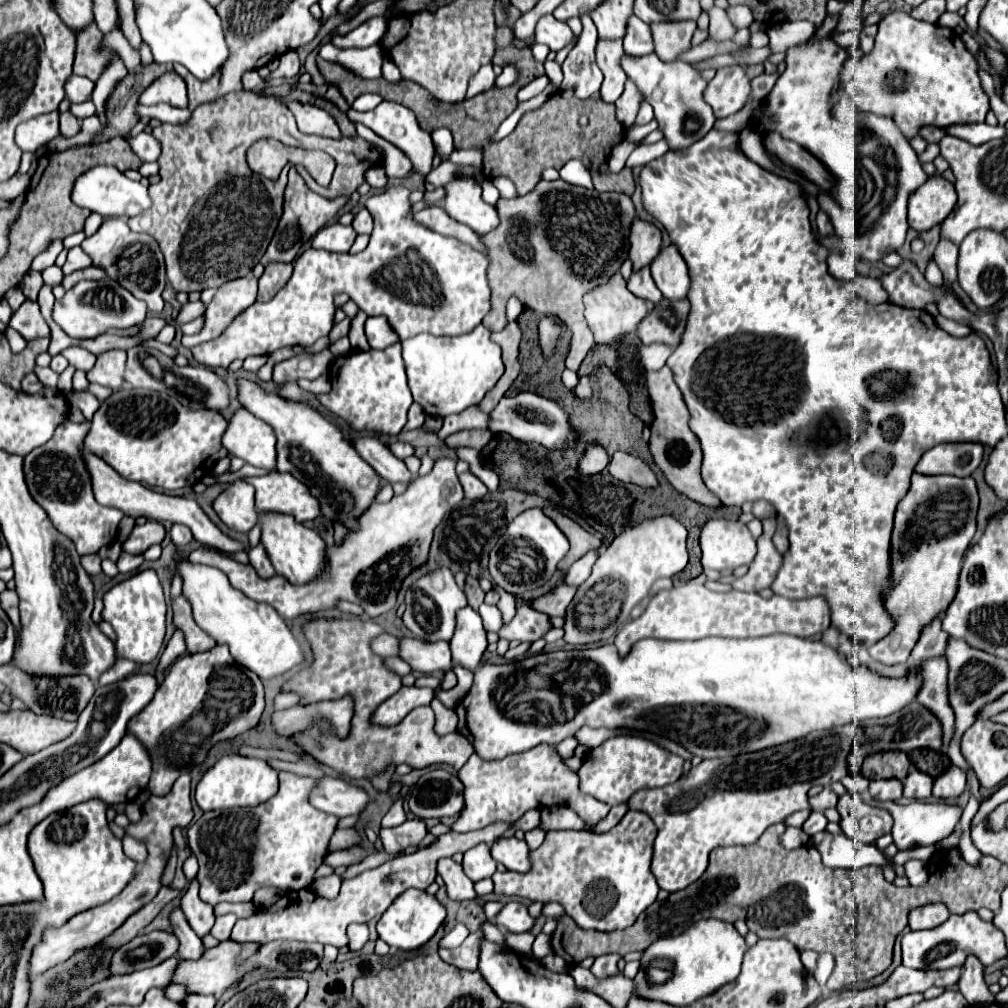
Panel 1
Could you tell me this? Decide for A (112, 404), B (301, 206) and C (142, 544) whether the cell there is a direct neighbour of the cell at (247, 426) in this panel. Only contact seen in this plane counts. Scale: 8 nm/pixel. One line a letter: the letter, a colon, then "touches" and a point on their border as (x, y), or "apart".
A: touches (220, 441)
B: apart
C: apart

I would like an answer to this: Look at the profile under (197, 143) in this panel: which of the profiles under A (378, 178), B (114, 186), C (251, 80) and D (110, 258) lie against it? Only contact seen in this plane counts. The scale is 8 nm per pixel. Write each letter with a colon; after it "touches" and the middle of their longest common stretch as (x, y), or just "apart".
A: touches (370, 168)
B: touches (145, 209)
C: touches (250, 89)
D: touches (157, 244)

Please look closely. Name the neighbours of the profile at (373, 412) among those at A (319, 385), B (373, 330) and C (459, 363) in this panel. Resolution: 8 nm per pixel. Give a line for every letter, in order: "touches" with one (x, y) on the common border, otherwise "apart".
A: touches (330, 386)
B: touches (385, 347)
C: touches (405, 372)

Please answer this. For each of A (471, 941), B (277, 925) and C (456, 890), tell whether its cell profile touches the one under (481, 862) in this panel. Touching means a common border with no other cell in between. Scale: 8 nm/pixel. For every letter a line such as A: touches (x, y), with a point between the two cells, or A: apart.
A: apart
B: touches (476, 844)
C: touches (465, 873)

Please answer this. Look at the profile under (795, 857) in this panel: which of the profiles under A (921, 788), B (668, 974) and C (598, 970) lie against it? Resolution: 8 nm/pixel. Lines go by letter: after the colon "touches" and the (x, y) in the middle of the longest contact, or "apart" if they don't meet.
A: apart
B: touches (690, 926)
C: touches (609, 953)

